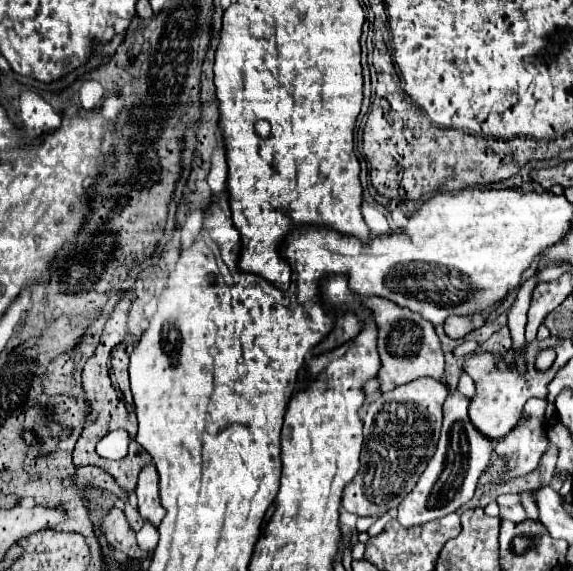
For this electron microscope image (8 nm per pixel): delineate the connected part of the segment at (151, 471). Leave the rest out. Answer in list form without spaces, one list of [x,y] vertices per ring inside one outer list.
[[[145,466],[141,470],[135,494],[137,494],[141,518],[151,522],[153,526],[159,526],[159,522],[165,516],[165,508],[161,506],[159,500],[159,474],[155,466]]]

